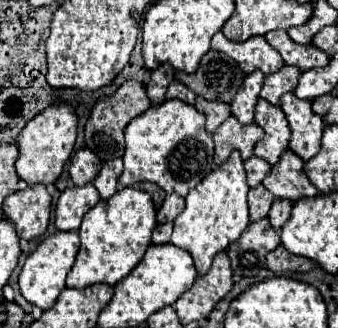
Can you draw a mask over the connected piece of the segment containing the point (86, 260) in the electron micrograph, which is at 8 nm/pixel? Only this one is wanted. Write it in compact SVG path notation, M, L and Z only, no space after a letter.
M122 188L110 200L98 202L82 220L80 252L76 264L66 278L68 288L86 288L92 284L114 286L142 260L150 246L150 236L156 226L156 210L148 192L136 188Z

